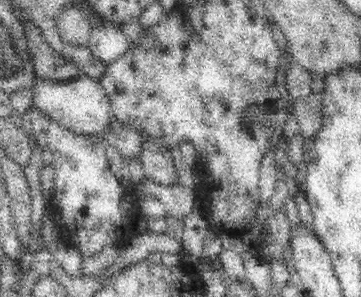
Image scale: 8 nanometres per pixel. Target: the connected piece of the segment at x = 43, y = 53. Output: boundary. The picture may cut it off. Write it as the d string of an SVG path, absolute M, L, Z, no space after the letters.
M24 20L27 29L28 48L35 66L38 78L48 82L66 83L85 74L83 69L74 61L48 45L42 37L39 28Z

